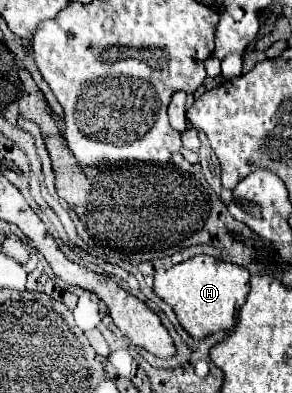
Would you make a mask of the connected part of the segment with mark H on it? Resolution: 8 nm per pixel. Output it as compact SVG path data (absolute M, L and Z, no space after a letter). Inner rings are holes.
M197 255L187 259L171 269L157 269L155 271L155 293L173 307L179 323L185 331L201 339L215 331L231 329L237 321L237 311L247 299L249 293L249 271L243 265L231 263L229 259L215 259L211 255Z

